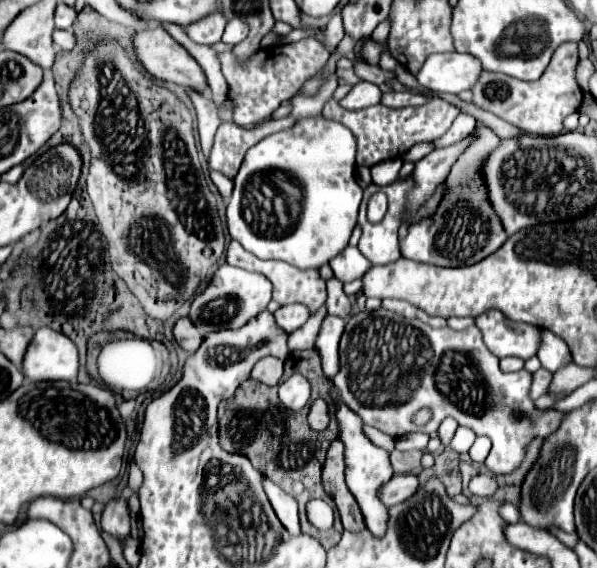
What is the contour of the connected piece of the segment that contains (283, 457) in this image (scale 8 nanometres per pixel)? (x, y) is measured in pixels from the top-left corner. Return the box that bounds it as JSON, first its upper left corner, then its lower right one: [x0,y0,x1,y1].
[219,379,341,549]

